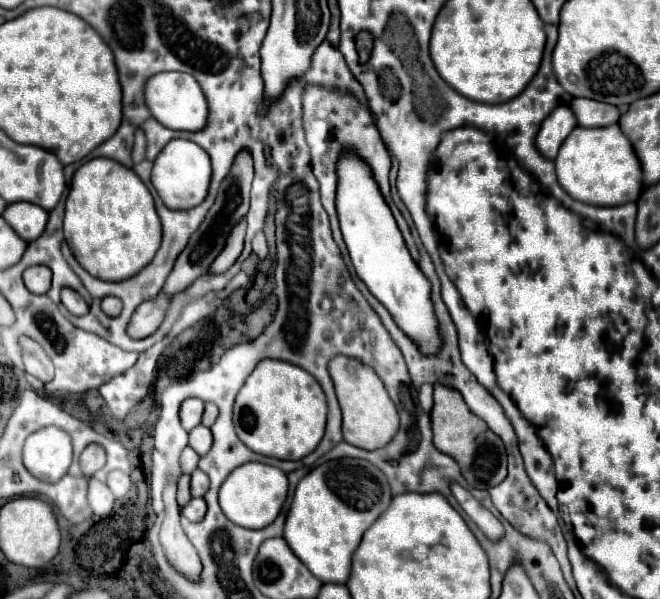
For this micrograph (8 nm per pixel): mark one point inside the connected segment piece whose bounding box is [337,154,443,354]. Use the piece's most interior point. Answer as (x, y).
(377, 249)

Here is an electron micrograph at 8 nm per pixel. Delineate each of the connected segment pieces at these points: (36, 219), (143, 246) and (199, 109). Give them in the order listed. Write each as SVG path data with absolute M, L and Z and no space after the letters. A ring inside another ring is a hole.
M13 202L3 212L3 218L25 242L31 242L39 238L39 234L43 234L49 212L41 206L31 206L31 202Z
M93 158L75 172L63 228L77 262L99 280L135 276L151 262L161 246L161 222L149 188L131 168L111 158Z
M161 72L149 78L145 86L145 102L153 118L171 130L187 130L187 132L203 130L209 118L209 106L201 86L191 74L185 72Z

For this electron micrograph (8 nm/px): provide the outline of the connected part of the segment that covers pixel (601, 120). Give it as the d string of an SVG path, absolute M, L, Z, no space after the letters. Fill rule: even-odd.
M573 98L571 108L579 120L579 126L609 126L609 124L617 124L621 118L617 106L607 106L603 102L595 102L587 98Z

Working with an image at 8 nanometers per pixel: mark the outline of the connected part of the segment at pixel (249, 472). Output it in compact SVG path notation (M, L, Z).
M247 462L239 468L235 468L229 478L223 482L219 490L219 504L225 516L243 526L243 528L265 528L269 526L281 512L283 502L287 498L289 482L287 474L275 466L261 464L261 462Z

